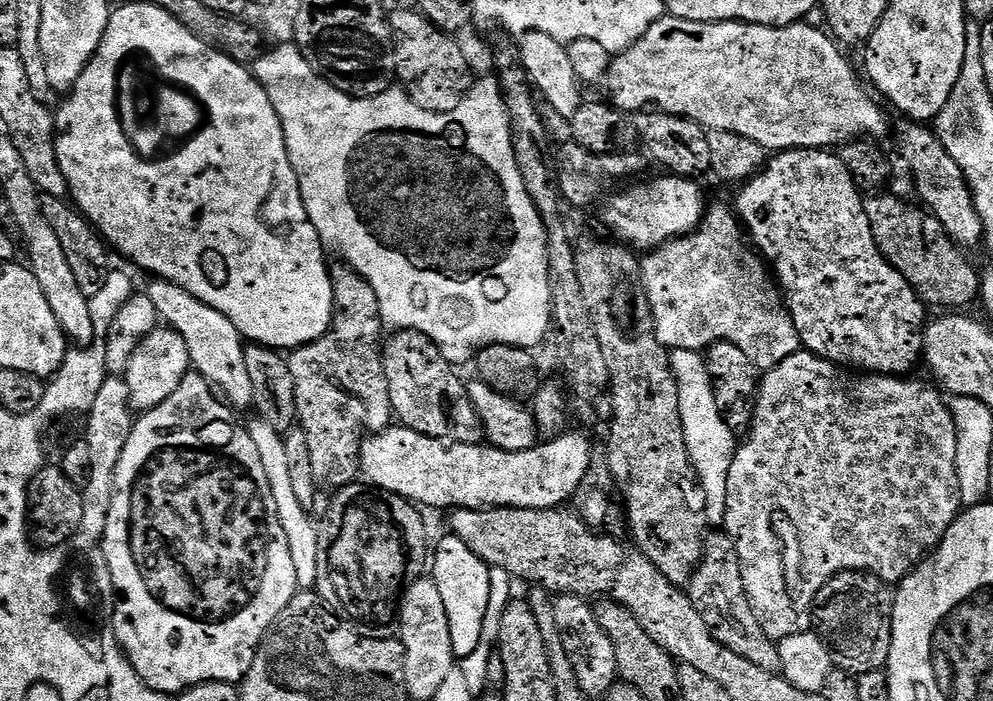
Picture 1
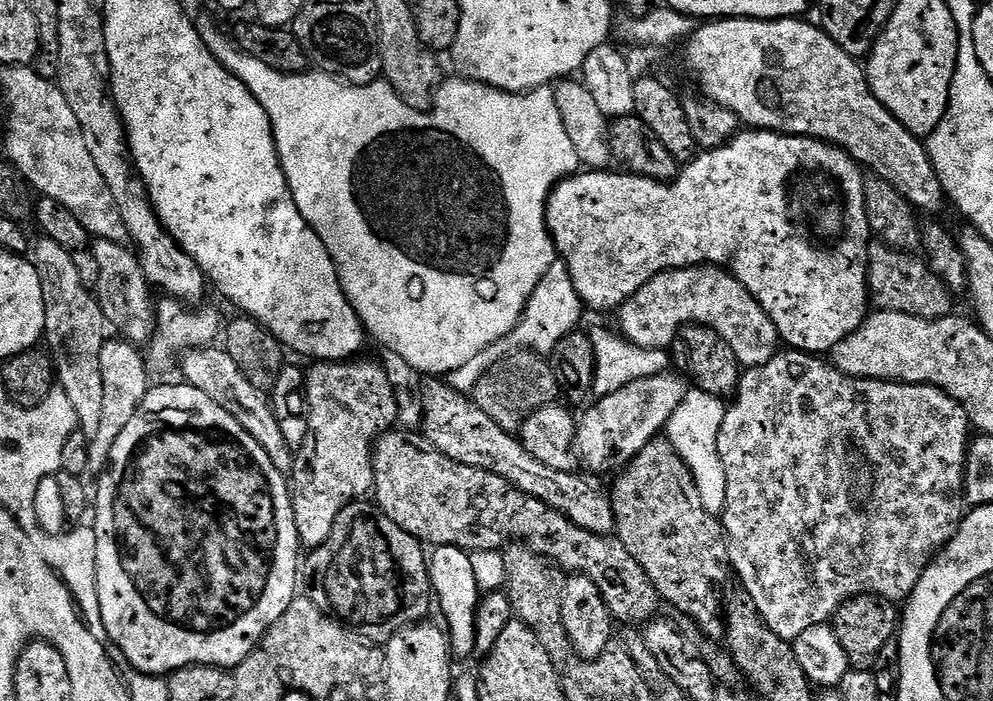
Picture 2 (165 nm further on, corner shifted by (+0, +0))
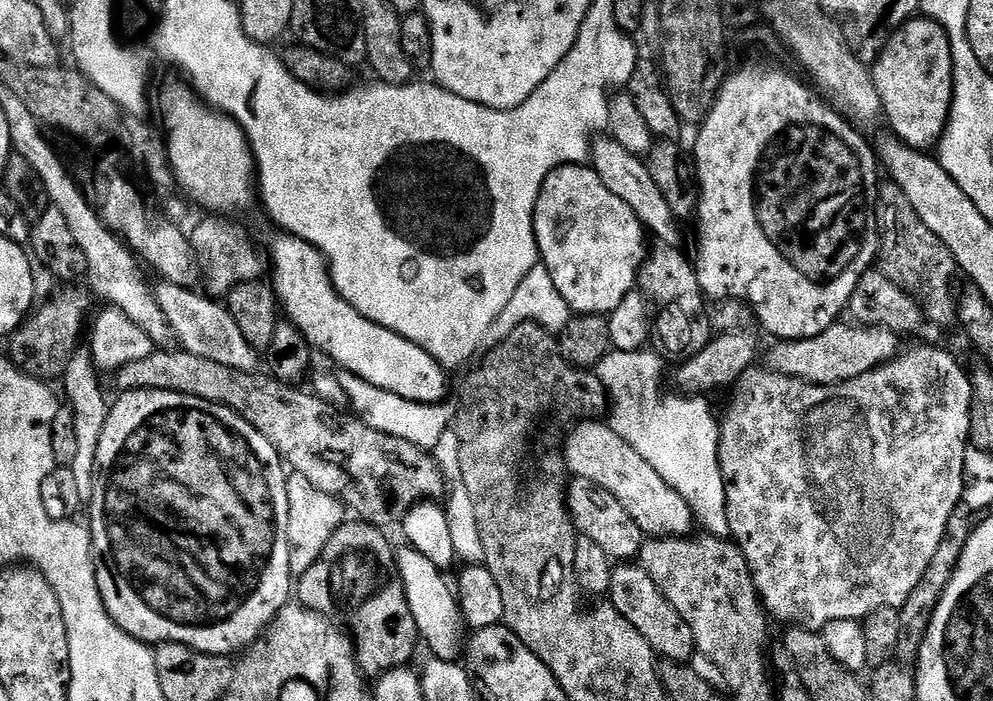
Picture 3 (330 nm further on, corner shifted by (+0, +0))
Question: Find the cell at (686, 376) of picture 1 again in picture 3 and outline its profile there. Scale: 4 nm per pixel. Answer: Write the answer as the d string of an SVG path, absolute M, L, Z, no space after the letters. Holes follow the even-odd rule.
M620 366L616 370L616 420L613 428L624 442L628 442L642 458L646 458L650 466L671 488L678 490L692 508L692 515L701 529L713 536L727 537L728 511L725 504L725 482L719 464L720 456L720 422L712 413L706 398L693 398L678 392L666 394L659 388L660 370L656 366Z

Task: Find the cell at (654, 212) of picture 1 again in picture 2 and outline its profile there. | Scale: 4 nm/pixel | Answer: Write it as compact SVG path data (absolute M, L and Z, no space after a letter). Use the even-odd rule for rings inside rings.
M741 130L729 144L723 144L720 148L710 148L701 151L695 160L689 160L681 167L680 175L671 182L663 180L651 180L645 176L629 174L624 170L584 170L579 174L569 175L568 180L553 187L552 195L548 198L548 211L546 213L546 227L556 243L556 251L559 259L564 260L569 268L570 278L580 296L584 306L589 309L597 308L604 312L607 308L619 309L625 304L650 278L658 274L668 272L671 268L693 268L696 264L715 264L723 266L731 272L746 290L770 314L770 322L778 330L781 341L789 349L809 354L831 353L838 342L845 340L850 334L854 334L864 324L870 315L870 293L868 290L868 246L870 243L870 229L868 215L864 205L864 186L866 176L860 172L840 172L843 168L853 167L854 161L842 148L834 144L828 144L825 140L815 140L809 136L787 136L784 132L762 132L759 130ZM819 172L836 172L832 180L812 180ZM808 191L817 192L816 208L811 212L808 207L812 204L812 196Z

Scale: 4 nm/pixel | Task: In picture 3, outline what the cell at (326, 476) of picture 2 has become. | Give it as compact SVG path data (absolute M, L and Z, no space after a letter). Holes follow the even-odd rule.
M297 472L288 476L286 502L290 506L286 522L286 538L290 542L290 570L293 577L301 578L319 565L330 538L346 523L346 509L338 498L318 490L318 486Z

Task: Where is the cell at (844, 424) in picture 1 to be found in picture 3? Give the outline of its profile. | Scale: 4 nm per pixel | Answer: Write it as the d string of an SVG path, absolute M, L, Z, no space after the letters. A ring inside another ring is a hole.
M918 346L907 352L899 353L893 360L885 364L880 364L876 368L870 369L866 374L862 374L853 380L847 380L841 384L808 384L805 380L797 380L794 377L784 376L780 372L769 370L767 367L753 366L748 371L742 373L739 380L736 381L731 389L732 401L728 404L728 413L722 416L720 424L720 456L719 464L721 472L724 475L725 482L725 504L728 511L728 530L731 539L742 550L742 554L748 563L748 569L752 575L752 581L756 587L756 593L760 595L760 601L764 605L767 615L780 620L785 620L788 626L797 628L807 628L813 630L823 630L830 622L838 622L839 620L858 620L863 621L874 610L879 608L901 608L913 593L915 586L925 574L927 566L934 559L938 548L942 543L942 538L946 534L947 522L950 520L951 512L962 502L962 496L965 495L965 452L969 445L969 430L971 422L971 382L967 369L946 350L936 346Z

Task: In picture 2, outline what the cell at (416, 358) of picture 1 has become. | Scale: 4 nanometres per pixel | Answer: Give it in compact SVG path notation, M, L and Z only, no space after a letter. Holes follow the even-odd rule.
M432 378L427 383L428 385L424 388L424 398L422 397L422 434L439 452L446 454L446 458L450 458L462 466L474 466L478 470L498 474L498 478L506 478L506 482L513 484L522 494L546 502L548 508L558 510L567 520L574 522L584 530L590 530L599 536L610 536L615 533L616 518L611 499L605 493L603 496L590 481L583 480L576 472L553 470L552 467L545 466L543 462L538 462L538 458L534 458L534 454L530 454L530 450L526 450L519 435L502 430L502 426L498 426L498 422L494 418L490 418L486 410L480 409L471 398L452 388L448 382L440 378Z

